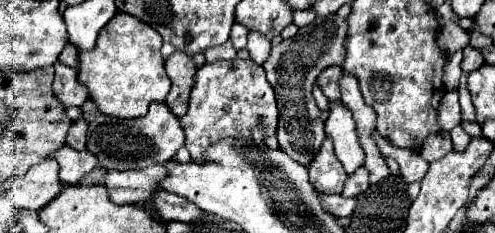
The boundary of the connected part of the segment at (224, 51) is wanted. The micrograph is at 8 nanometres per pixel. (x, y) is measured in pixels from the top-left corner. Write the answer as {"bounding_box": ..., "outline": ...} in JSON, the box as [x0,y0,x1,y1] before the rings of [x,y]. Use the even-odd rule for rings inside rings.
{"bounding_box":[205,41,237,61],"outline":[[[227,41],[223,45],[211,47],[209,51],[205,51],[205,59],[207,61],[217,61],[217,59],[233,59],[237,57],[237,49],[233,49],[233,43]]]}

